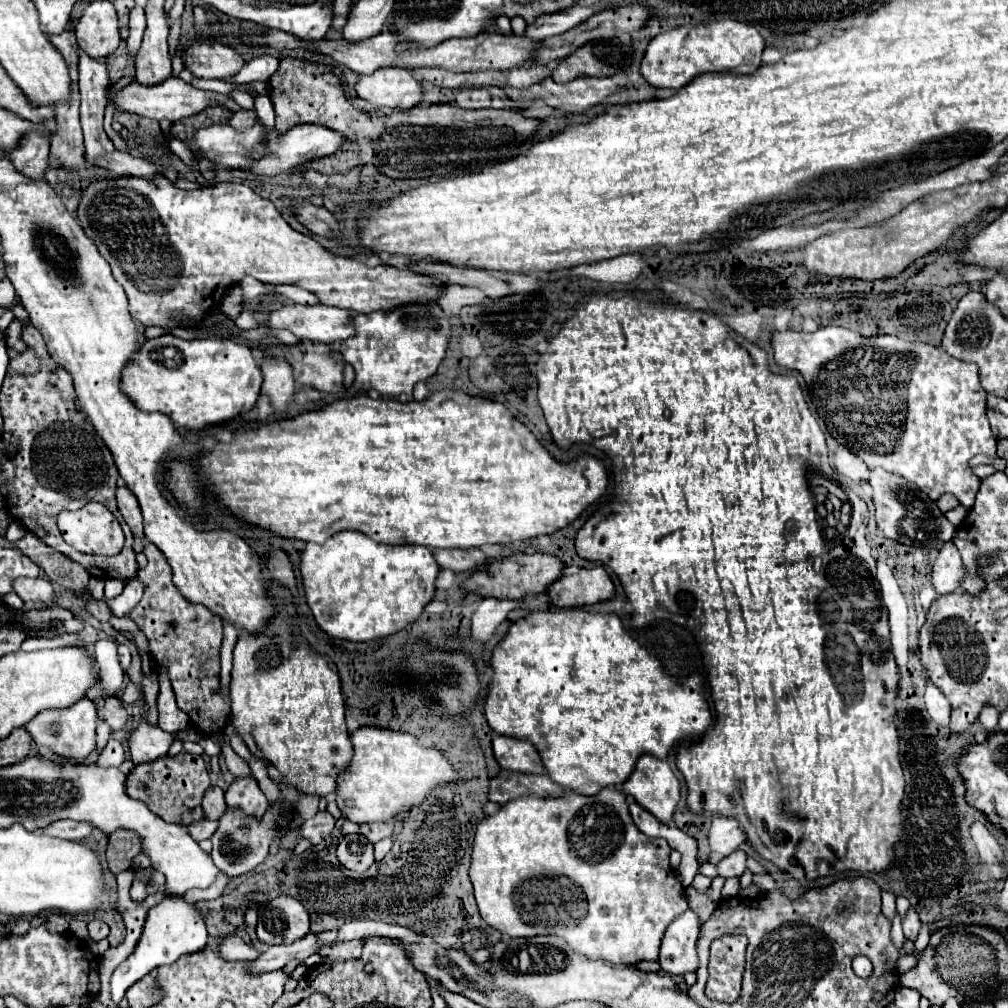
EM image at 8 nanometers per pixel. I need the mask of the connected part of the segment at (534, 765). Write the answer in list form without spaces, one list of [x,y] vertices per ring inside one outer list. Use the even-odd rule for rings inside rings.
[[[495,736],[493,752],[495,752],[495,758],[503,770],[527,772],[527,774],[543,774],[545,772],[539,752],[527,740]]]

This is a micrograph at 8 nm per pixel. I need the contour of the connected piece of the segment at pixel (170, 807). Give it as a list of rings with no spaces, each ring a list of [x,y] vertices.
[[[181,752],[177,756],[163,756],[149,764],[139,764],[127,776],[127,794],[135,800],[145,802],[151,812],[173,824],[191,824],[203,818],[201,798],[209,786],[211,780],[203,758],[189,752]]]

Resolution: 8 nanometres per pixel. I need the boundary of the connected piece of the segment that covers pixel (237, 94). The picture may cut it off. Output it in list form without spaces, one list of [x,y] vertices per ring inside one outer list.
[[[233,83],[233,92],[231,94],[231,97],[239,105],[247,105],[249,106],[249,110],[255,110],[254,98],[251,96],[250,93],[244,92],[241,87],[241,84]]]

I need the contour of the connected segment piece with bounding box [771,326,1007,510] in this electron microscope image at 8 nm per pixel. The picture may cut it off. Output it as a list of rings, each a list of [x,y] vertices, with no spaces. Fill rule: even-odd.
[[[825,326],[825,328],[819,328],[817,332],[813,334],[805,334],[805,332],[793,332],[793,330],[785,330],[785,332],[773,332],[771,336],[771,342],[773,342],[773,352],[775,352],[775,362],[781,366],[781,368],[789,368],[789,370],[799,370],[807,382],[807,388],[809,388],[809,394],[811,394],[811,400],[813,400],[813,406],[819,414],[819,418],[825,422],[829,434],[841,444],[841,446],[847,446],[853,454],[859,454],[859,458],[873,470],[873,468],[883,468],[885,472],[893,472],[893,474],[899,474],[903,476],[905,480],[913,482],[919,486],[919,490],[923,490],[931,500],[939,500],[939,496],[943,494],[953,494],[959,504],[963,508],[971,508],[971,504],[975,502],[975,494],[979,490],[979,478],[975,476],[973,472],[973,466],[969,464],[969,460],[977,454],[983,454],[987,458],[993,460],[992,466],[998,471],[1004,471],[1007,462],[1004,459],[997,456],[997,439],[991,432],[991,426],[989,426],[989,420],[987,420],[987,406],[985,406],[985,394],[983,392],[983,386],[979,384],[979,376],[977,376],[977,368],[975,364],[971,362],[963,362],[963,360],[955,360],[951,356],[947,356],[947,352],[943,352],[941,348],[937,346],[931,346],[931,344],[925,344],[925,342],[905,342],[905,340],[899,340],[897,336],[873,336],[873,338],[865,338],[857,332],[851,332],[847,328],[839,328],[839,326]],[[887,376],[909,376],[911,380],[905,380],[905,388],[903,388],[903,380],[901,378],[893,378],[893,380],[887,380]],[[831,386],[847,386],[843,392],[831,392]]]

